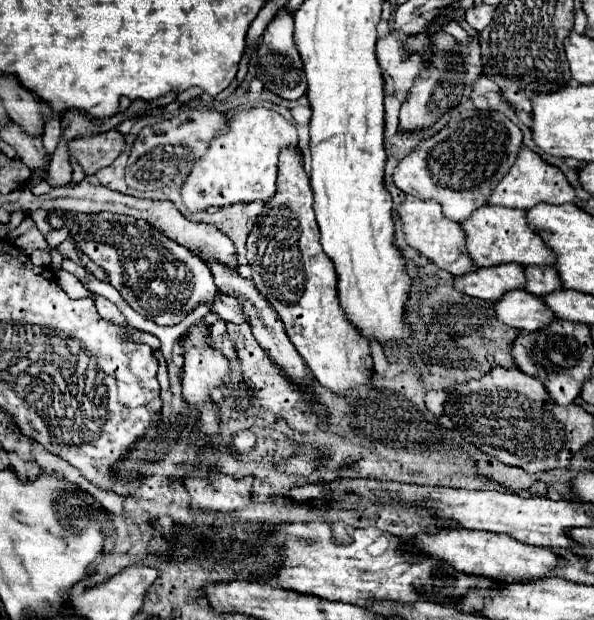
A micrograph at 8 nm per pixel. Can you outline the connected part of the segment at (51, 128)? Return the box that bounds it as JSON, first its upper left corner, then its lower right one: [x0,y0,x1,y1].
[42,120,61,158]

